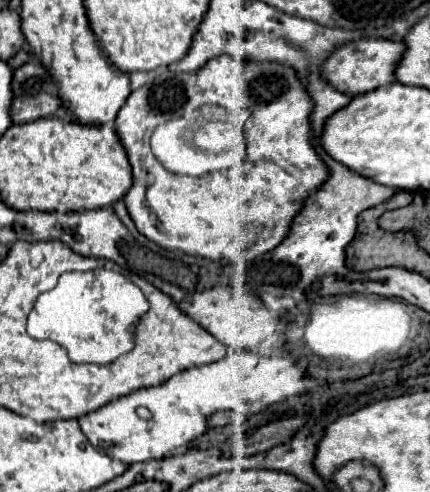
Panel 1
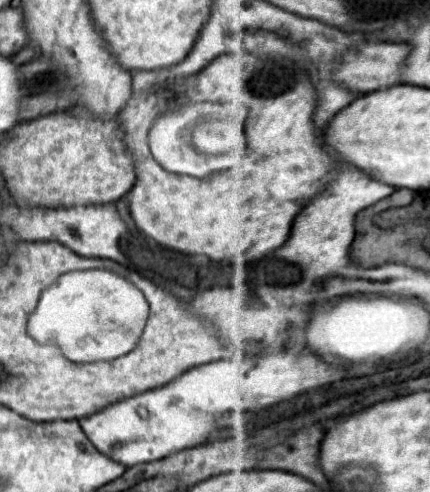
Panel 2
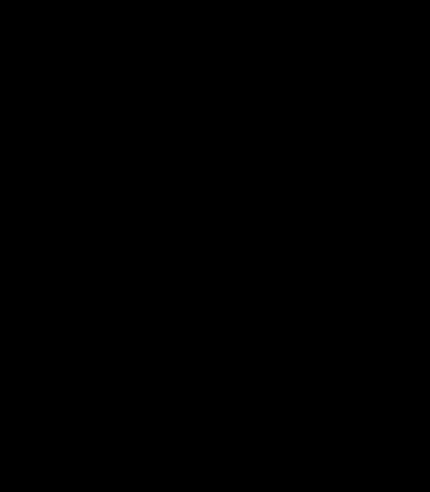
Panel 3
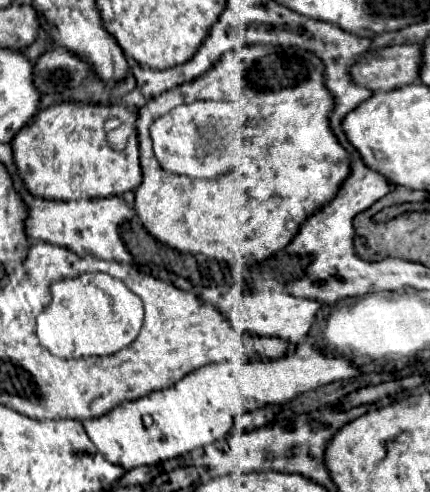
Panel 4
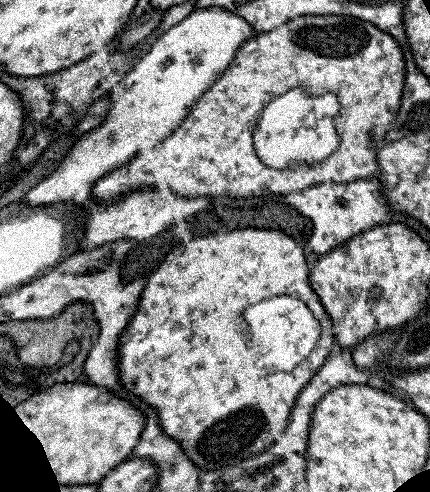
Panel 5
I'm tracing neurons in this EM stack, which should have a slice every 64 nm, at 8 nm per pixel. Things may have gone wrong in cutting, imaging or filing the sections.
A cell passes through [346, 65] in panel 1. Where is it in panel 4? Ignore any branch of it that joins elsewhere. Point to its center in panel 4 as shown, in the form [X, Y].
[390, 68]

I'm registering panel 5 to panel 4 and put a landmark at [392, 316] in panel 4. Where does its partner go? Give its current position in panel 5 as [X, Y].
[25, 258]

